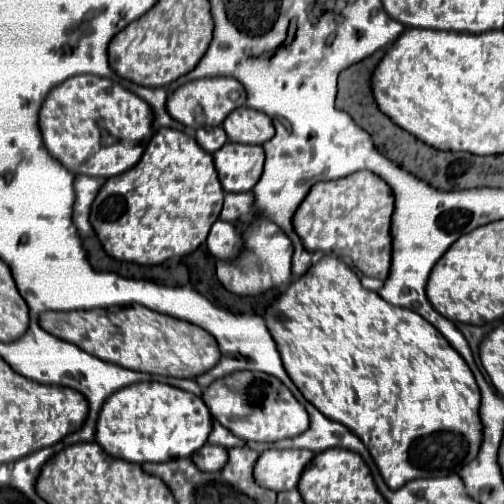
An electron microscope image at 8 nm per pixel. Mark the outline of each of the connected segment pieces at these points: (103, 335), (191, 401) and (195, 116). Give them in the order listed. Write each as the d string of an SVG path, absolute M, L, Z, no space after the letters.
M139 304L81 312L43 312L39 316L39 326L45 332L97 356L99 360L119 364L135 372L195 378L211 370L221 358L215 338L203 328L153 312Z
M139 382L125 386L123 390L117 390L105 400L95 426L95 442L113 458L121 458L127 462L135 464L167 462L173 458L189 458L207 442L209 432L211 432L211 414L199 396L173 388L169 384Z
M219 76L219 78L201 78L201 80L181 84L173 94L169 94L165 108L169 116L181 122L183 126L201 128L201 126L219 126L229 116L231 110L243 104L245 104L245 90L241 82L237 82L235 78Z

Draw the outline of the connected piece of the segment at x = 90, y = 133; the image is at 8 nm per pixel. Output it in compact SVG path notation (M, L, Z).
M71 76L55 86L41 104L39 130L47 152L73 174L99 178L117 176L133 168L153 134L153 112L145 100L121 84L93 76Z

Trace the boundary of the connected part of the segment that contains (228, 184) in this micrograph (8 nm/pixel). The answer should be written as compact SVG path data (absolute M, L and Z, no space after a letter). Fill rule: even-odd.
M227 142L213 160L225 192L249 192L261 178L265 154L261 146Z

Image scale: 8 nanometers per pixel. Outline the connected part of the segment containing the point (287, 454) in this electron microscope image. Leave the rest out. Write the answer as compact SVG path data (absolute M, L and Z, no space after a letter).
M269 448L261 452L253 466L253 478L259 486L281 492L297 488L303 468L313 458L309 450L277 450Z

